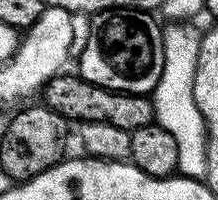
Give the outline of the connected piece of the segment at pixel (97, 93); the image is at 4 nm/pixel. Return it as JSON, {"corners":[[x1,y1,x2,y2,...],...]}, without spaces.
{"corners":[[58,73,47,85,43,86,41,98,50,110,55,110,72,123,100,122,101,124,113,124,113,128,133,131,152,125,156,121,154,104,148,95,101,88,74,73,71,73,72,75,67,73]]}

